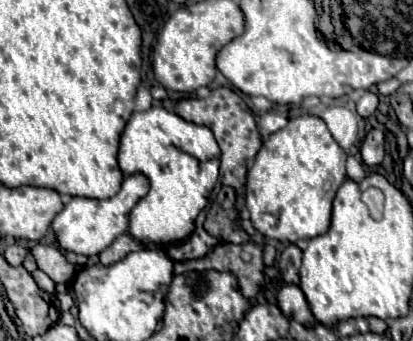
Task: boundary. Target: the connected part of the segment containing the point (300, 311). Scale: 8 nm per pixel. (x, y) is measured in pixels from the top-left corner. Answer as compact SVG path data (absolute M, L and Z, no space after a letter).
M283 286L277 294L277 300L279 300L279 308L287 318L293 318L301 324L311 324L313 316L299 286Z

